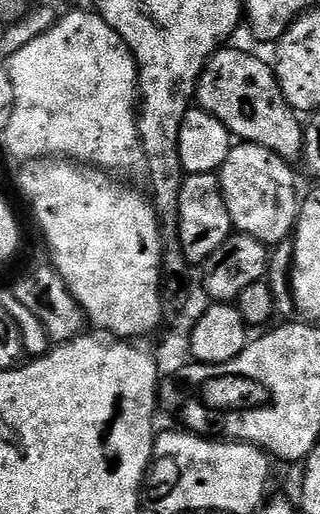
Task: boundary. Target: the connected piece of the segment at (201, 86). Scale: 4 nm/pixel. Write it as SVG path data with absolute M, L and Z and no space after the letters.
M221 47L204 65L196 87L195 100L232 132L233 138L249 145L266 147L282 160L292 163L304 152L304 130L296 110L289 107L276 78L276 70L244 49Z

